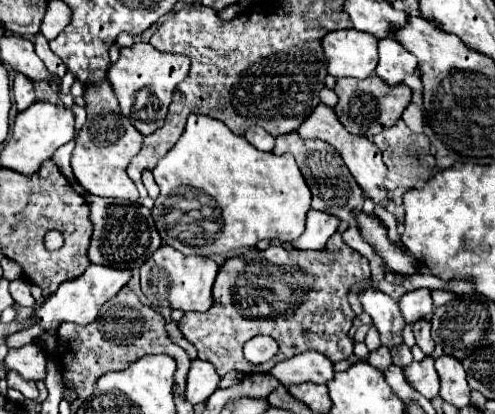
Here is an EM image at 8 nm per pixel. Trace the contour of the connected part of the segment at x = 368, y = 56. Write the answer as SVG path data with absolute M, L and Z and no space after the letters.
M354 28L334 30L322 38L324 56L328 62L328 74L342 78L366 78L378 64L378 40L372 34L364 34Z

